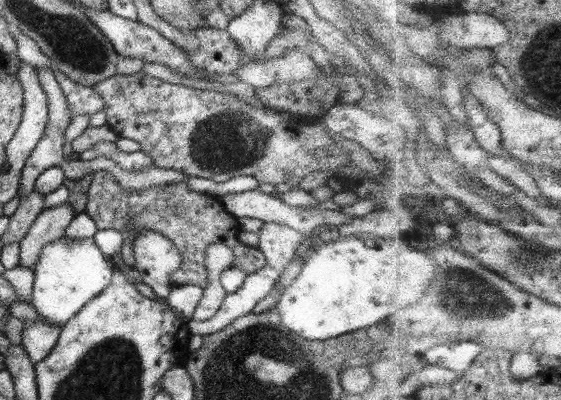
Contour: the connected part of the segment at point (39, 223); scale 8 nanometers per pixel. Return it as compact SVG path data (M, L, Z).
M68 202L43 208L19 241L19 264L33 271L39 251L47 243L60 239L74 216Z

